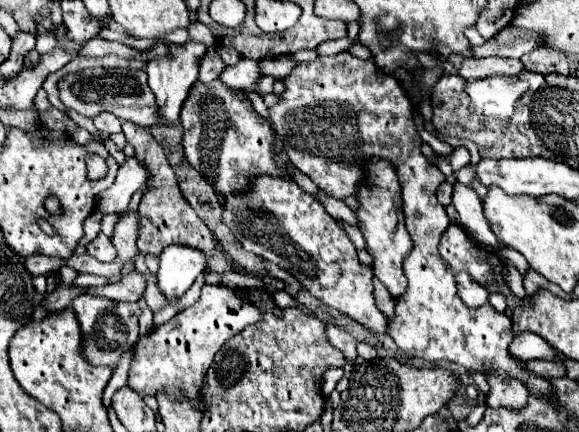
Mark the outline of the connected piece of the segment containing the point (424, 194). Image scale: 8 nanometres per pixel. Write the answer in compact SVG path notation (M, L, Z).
M340 52L328 58L316 58L314 62L302 62L282 82L284 92L278 96L278 102L268 108L272 128L282 138L288 160L300 172L310 176L322 192L336 200L356 196L360 190L360 182L366 176L362 160L366 164L368 160L378 158L390 162L396 168L398 182L402 186L402 212L406 216L406 230L414 242L414 248L404 262L408 290L402 298L396 298L396 316L394 320L388 320L390 336L394 338L394 342L410 356L418 356L430 362L450 360L462 364L466 370L496 372L504 378L512 376L524 382L530 392L548 396L552 392L550 382L528 372L524 368L524 362L512 358L508 352L508 344L512 342L512 320L506 314L496 312L490 304L484 304L480 308L468 308L456 294L454 274L438 254L440 234L450 224L444 206L440 206L436 200L436 188L440 182L444 182L444 174L436 166L432 166L420 152L422 138L414 126L412 104L408 96L400 92L400 84L396 84L392 76L384 76L384 72L380 72L372 62L354 58L348 52Z

